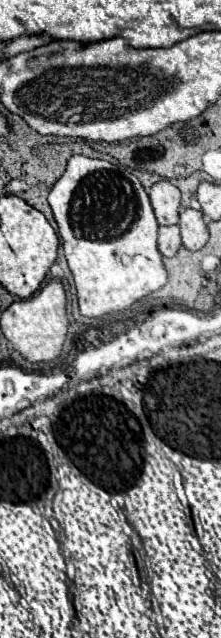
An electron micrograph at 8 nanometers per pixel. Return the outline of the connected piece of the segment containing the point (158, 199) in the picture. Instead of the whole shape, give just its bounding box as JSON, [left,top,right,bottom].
[150,181,180,225]

